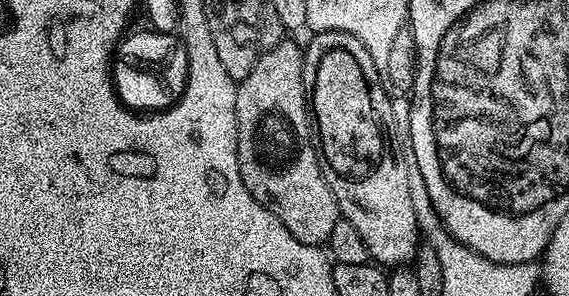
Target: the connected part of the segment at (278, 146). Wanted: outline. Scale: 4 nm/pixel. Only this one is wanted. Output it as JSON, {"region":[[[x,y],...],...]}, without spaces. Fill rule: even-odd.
{"region":[[[282,39],[270,51],[266,51],[254,63],[254,67],[246,79],[238,82],[236,87],[236,146],[238,147],[238,163],[240,164],[240,174],[242,175],[242,183],[250,191],[250,195],[254,195],[254,199],[258,199],[258,203],[262,203],[275,215],[278,220],[286,227],[286,231],[290,231],[290,235],[294,235],[294,239],[298,239],[307,245],[323,246],[327,242],[330,230],[334,227],[334,223],[341,221],[340,208],[334,199],[334,195],[330,191],[330,187],[326,183],[326,179],[320,170],[320,154],[317,146],[314,144],[314,125],[310,120],[310,97],[306,92],[306,77],[304,81],[304,53],[289,39]]]}

